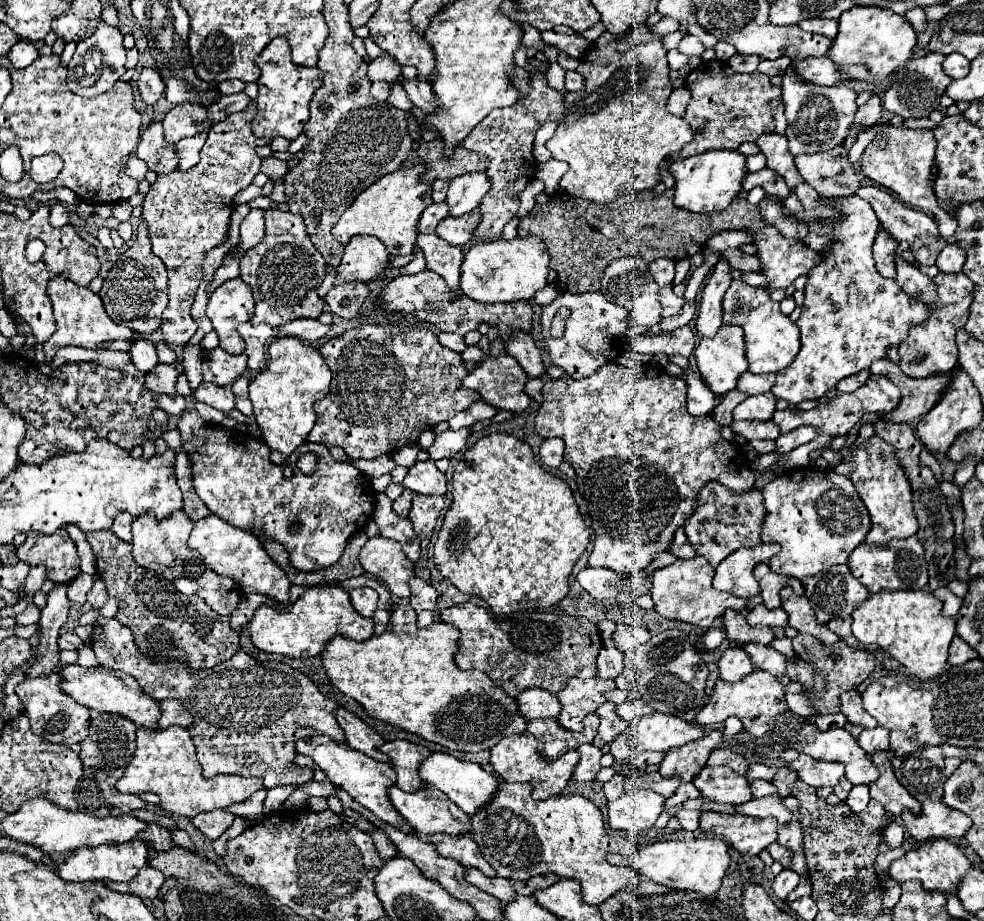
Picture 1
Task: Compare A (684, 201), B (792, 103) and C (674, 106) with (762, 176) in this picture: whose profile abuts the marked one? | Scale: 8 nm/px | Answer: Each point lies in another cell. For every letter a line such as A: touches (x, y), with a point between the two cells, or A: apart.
A: touches (743, 180)
B: apart
C: apart

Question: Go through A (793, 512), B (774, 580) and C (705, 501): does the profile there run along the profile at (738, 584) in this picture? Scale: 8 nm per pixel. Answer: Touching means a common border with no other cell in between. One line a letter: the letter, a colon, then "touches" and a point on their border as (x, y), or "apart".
A: touches (777, 552)
B: touches (756, 578)
C: touches (734, 551)

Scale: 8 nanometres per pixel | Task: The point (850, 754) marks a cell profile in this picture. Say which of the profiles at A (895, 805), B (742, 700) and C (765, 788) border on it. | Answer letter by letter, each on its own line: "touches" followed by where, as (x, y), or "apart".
A: touches (876, 768)
B: touches (777, 721)
C: apart

